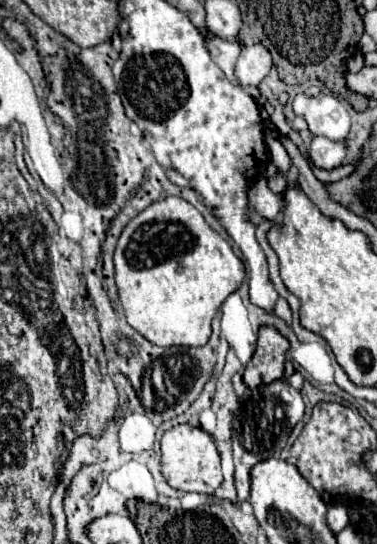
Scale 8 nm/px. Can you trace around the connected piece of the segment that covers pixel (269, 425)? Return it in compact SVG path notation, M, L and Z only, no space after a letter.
M278 379L270 385L260 385L250 391L244 403L238 407L232 421L232 449L234 449L234 485L238 491L238 503L250 497L250 469L262 459L280 453L288 441L294 425L304 417L304 401L300 391L290 387L286 381Z

